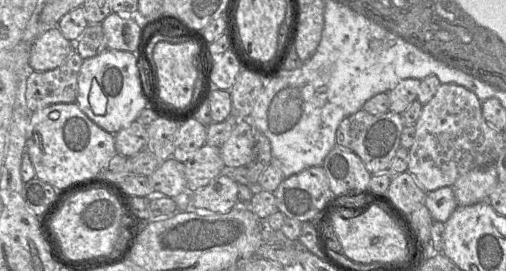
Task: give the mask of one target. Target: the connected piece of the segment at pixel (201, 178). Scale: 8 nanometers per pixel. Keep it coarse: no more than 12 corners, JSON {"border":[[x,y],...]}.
{"border":[[205,144],[184,162],[192,193],[224,168],[220,147]]}

